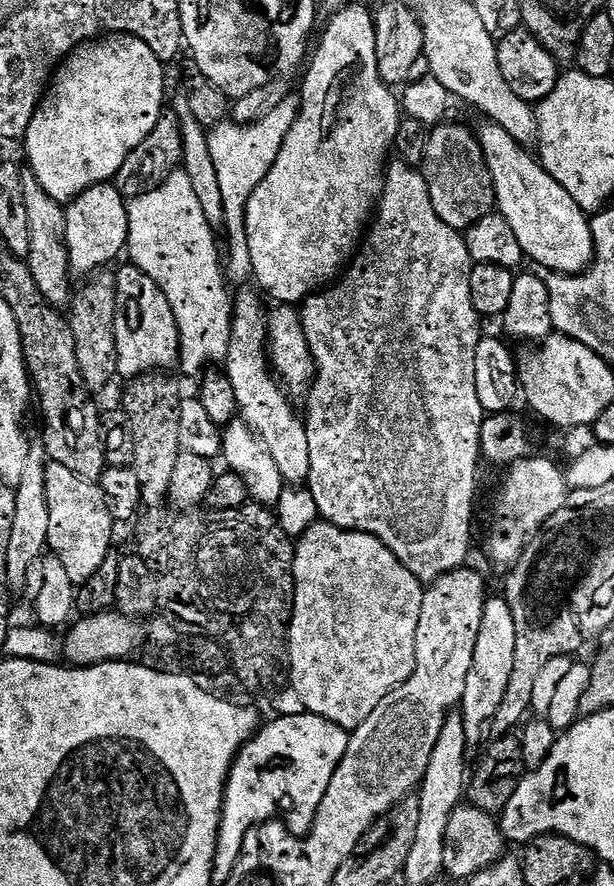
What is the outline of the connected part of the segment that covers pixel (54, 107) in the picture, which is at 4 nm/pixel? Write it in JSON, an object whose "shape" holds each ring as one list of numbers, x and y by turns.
{"shape":[[108,34,103,38,89,40,75,48,65,60,57,67,42,99,40,105,36,108,34,118,28,127,28,133,24,135,22,147,28,151,28,164,31,175,35,176,38,183,42,186,42,190,46,190,46,194,54,200,61,202,71,202,76,197,83,194,88,188,92,188,96,184,102,184,111,181,117,170,122,166,124,159,130,155,150,134,150,130,154,130,154,126,158,122,158,118,165,111,164,108,164,72,165,65,150,50,145,40,139,40,137,36,125,36,123,34]]}

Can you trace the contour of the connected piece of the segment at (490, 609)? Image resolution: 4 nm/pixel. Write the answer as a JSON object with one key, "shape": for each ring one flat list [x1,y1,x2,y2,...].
{"shape":[[502,598,485,599,482,626,478,630,478,642,474,646,474,658,470,674,466,678,464,698,458,705,458,712,464,721,469,741,476,742,480,731,489,727,506,694,506,686,510,686,510,670,513,666,514,614,510,614,510,606]]}

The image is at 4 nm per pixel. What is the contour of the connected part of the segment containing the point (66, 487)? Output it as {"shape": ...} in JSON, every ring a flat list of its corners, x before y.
{"shape":[[49,463,44,470,44,485,50,518,47,551,60,563,62,570,66,570,72,585,82,585,113,551,114,521,104,505,99,487,78,478,73,472,66,470,66,466]]}

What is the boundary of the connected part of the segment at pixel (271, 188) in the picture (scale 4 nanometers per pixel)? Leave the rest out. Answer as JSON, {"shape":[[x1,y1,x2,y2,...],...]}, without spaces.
{"shape":[[353,2,349,8,335,13,331,17,328,29,320,36,320,45,316,53,307,61,308,73,304,76,304,89,298,92,300,98,300,112,296,115,294,126,290,134,286,134,286,142,282,142,282,150,278,150,278,158,270,166,267,174,260,177,254,194,250,194,248,205,244,207,244,233,248,239,248,253,252,263,251,275,256,276,260,283,261,293,269,292,270,295,284,306,296,306,331,285,343,273,346,265,356,255,374,216,374,209,380,199,380,192,384,189,384,174,386,161,393,151,395,135,398,134,399,124,402,119,402,108,392,97,393,89,384,83,384,79,378,74,378,58,376,54,376,21,373,13,367,12,360,2]]}

